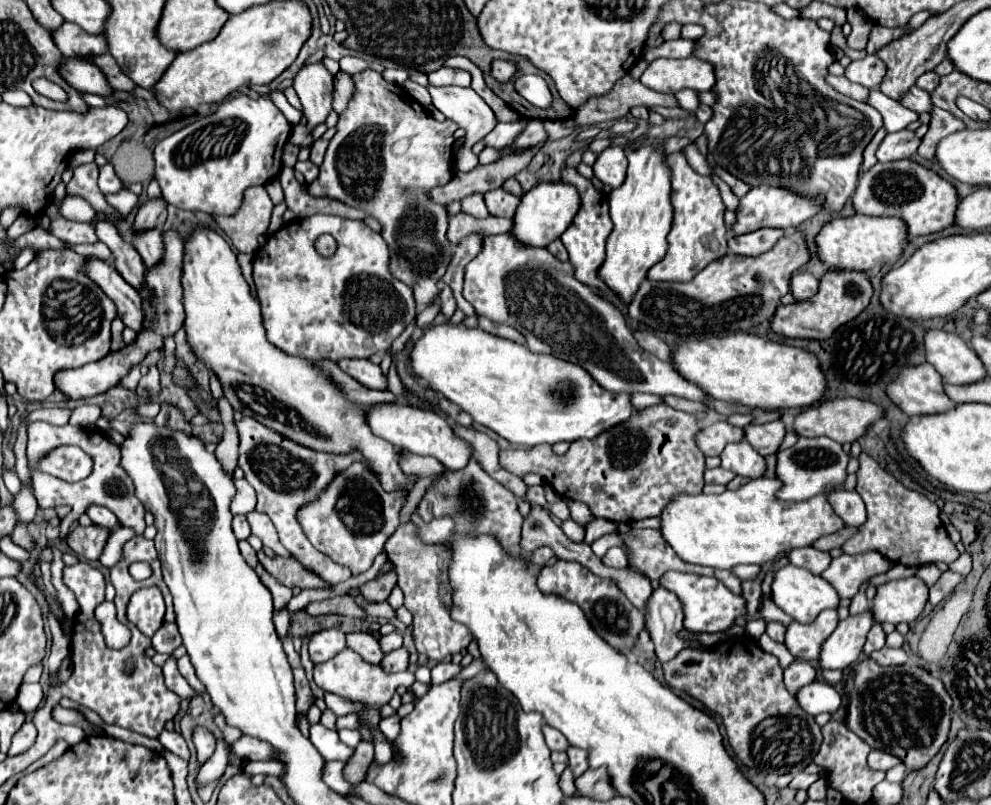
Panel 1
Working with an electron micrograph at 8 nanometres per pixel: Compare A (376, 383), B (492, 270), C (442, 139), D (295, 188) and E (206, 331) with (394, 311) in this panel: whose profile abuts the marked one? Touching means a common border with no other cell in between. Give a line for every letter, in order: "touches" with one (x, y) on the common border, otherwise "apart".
A: touches (353, 358)
B: apart
C: touches (393, 274)
D: touches (330, 214)
E: touches (276, 345)

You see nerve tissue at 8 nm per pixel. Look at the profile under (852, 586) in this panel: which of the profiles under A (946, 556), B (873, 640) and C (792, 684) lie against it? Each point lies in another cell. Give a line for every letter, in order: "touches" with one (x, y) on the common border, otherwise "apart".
A: touches (870, 551)
B: apart
C: apart

